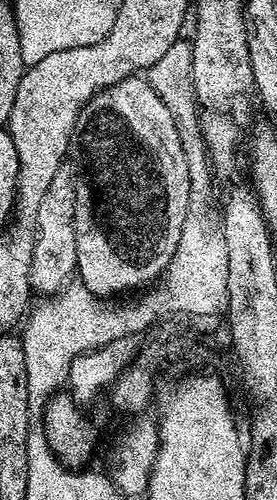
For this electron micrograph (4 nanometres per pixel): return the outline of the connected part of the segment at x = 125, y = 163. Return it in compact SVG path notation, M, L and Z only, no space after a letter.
M139 74L127 76L121 82L117 82L108 88L103 88L100 92L95 93L94 98L91 99L91 101L88 102L82 110L80 110L78 118L75 119L75 129L71 131L69 160L70 163L75 163L75 168L73 167L73 179L75 182L75 213L73 214L73 225L77 244L76 266L78 279L83 282L89 291L100 298L115 298L111 296L117 295L118 292L131 292L134 290L134 288L141 288L137 290L146 289L148 287L146 284L149 283L150 280L158 281L160 277L162 277L163 274L167 271L167 269L170 268L172 260L178 257L179 243L181 242L181 226L185 226L185 214L189 210L189 194L191 193L191 183L189 182L189 166L185 162L185 150L181 150L181 138L179 137L179 131L175 125L173 114L169 114L169 106L165 106L165 102L157 94L157 90L153 86L149 86L147 79Z

